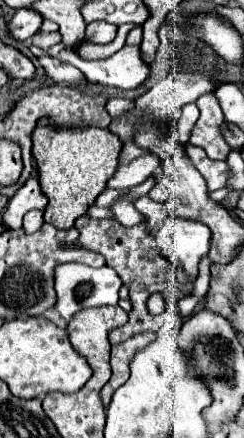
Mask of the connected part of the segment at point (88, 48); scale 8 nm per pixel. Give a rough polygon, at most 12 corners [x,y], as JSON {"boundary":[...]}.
{"boundary":[[130,25],[118,27],[108,45],[94,45],[84,39],[78,55],[84,59],[106,59],[124,45]]}

